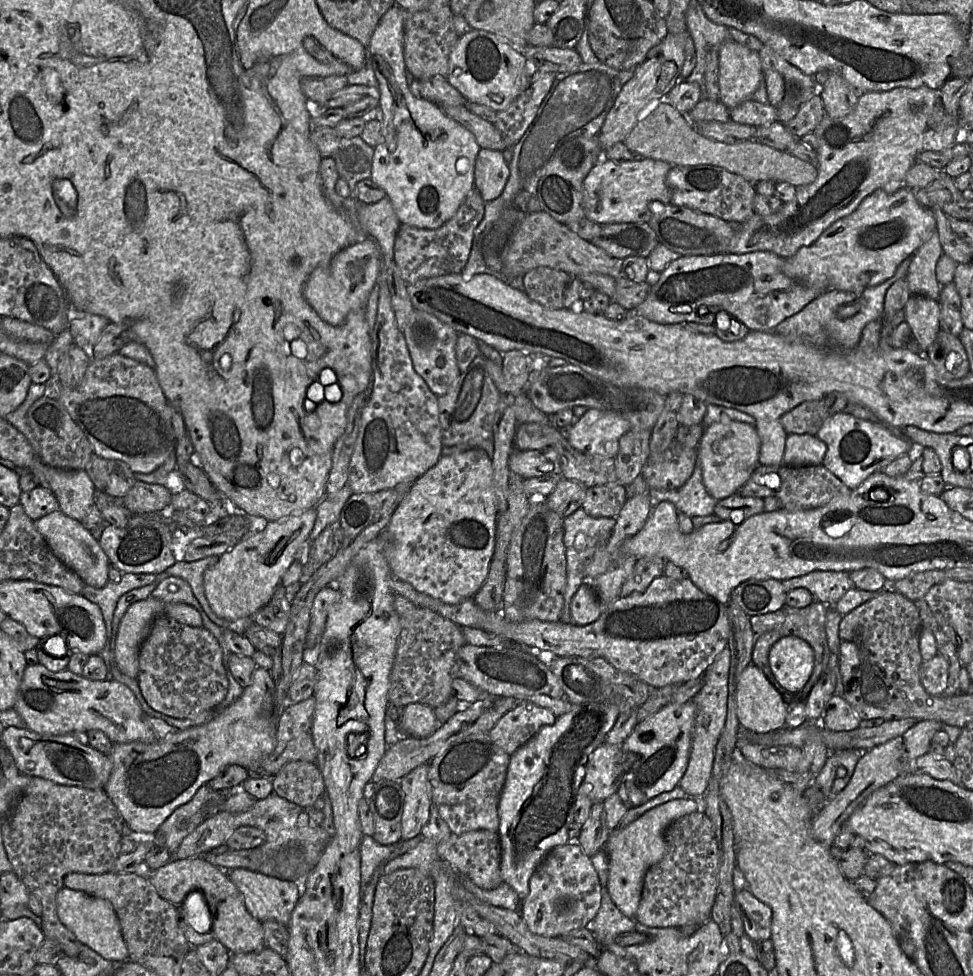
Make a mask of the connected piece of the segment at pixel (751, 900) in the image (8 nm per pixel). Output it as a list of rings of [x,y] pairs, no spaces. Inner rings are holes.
[[[737,865],[734,868],[733,878],[734,903],[741,914],[745,933],[754,942],[771,938],[772,909],[745,886],[744,876]]]

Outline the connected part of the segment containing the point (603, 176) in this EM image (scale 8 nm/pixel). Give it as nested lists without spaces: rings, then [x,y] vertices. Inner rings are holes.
[[[650,158],[614,162],[601,159],[583,180],[583,208],[585,217],[599,224],[643,222],[651,219],[649,203],[671,203],[667,174],[672,165]]]

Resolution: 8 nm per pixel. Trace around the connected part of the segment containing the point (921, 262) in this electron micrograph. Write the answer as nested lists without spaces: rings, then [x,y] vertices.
[[[936,228],[914,253],[906,273],[911,295],[924,295],[938,300],[942,285],[936,278],[936,264],[943,254]]]

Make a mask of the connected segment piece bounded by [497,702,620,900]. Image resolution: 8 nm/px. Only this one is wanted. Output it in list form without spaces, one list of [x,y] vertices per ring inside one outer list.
[[[593,702],[581,705],[573,705],[573,708],[569,712],[558,717],[553,725],[548,725],[541,728],[528,742],[518,748],[515,753],[510,756],[505,783],[498,803],[499,829],[497,832],[500,838],[502,849],[500,872],[503,882],[511,886],[517,892],[521,900],[523,900],[528,895],[530,890],[530,878],[547,853],[557,846],[568,843],[570,840],[569,828],[573,823],[577,793],[584,781],[587,762],[590,755],[605,742],[605,737],[615,724],[619,714],[619,707],[613,703]]]

